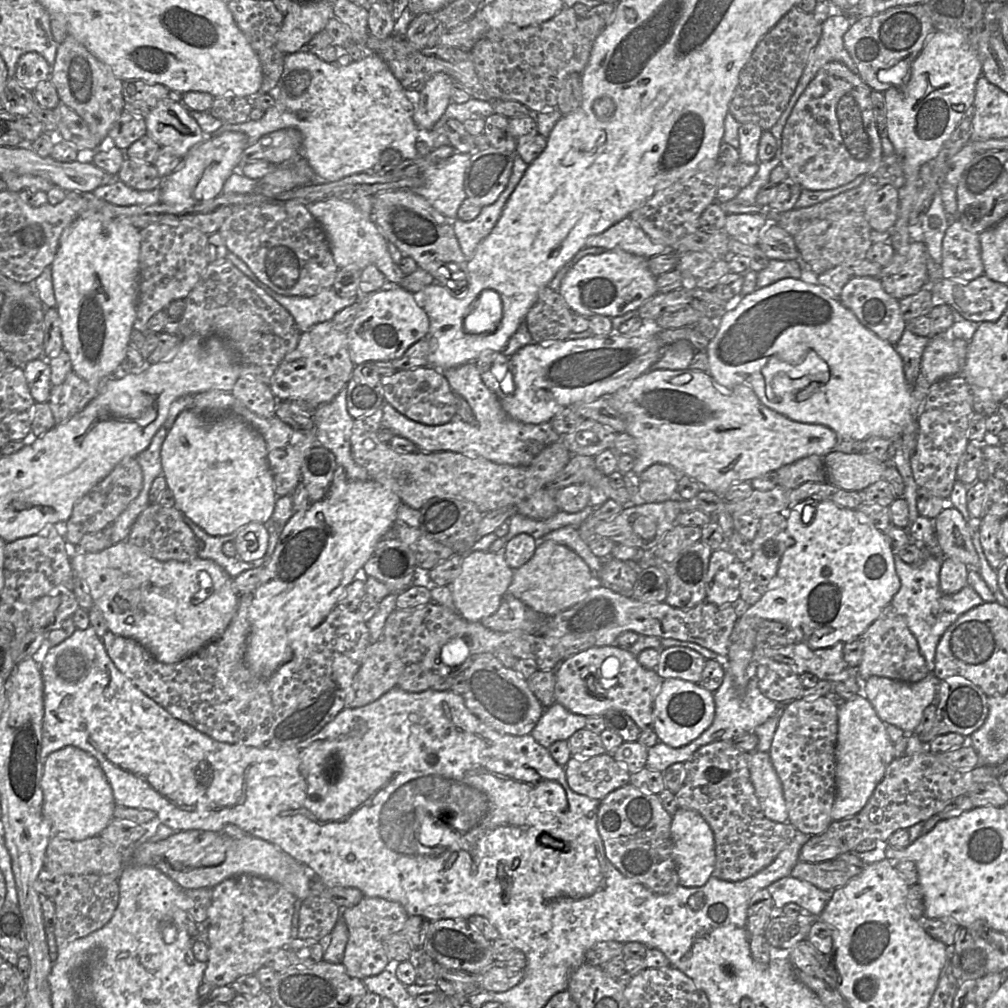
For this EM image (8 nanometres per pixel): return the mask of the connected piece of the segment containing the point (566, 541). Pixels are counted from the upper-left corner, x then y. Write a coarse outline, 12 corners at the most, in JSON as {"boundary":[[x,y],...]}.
{"boundary":[[577,527],[554,530],[538,544],[552,541],[575,551],[594,575],[603,559],[595,556]]}

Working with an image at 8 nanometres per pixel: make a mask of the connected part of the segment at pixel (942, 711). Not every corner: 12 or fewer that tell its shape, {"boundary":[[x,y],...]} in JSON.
{"boundary":[[963,677],[939,681],[932,728],[969,738],[985,722],[988,697]]}

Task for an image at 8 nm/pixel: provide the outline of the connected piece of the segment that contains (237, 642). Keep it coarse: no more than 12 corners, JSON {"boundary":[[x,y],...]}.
{"boundary":[[348,480],[294,513],[220,638],[177,663],[101,638],[215,740],[273,750],[353,700],[338,602],[401,502]]}

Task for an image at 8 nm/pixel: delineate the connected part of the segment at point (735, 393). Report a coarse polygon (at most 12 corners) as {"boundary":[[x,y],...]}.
{"boundary":[[648,370],[607,398],[638,444],[720,497],[841,440],[748,385]]}

